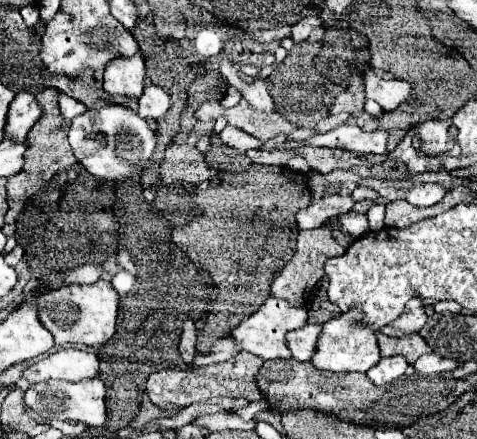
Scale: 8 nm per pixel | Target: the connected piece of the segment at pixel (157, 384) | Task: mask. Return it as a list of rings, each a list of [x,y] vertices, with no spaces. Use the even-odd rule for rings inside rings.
[[[232,360],[220,362],[220,364],[210,364],[202,368],[192,368],[192,370],[178,370],[178,368],[166,368],[160,372],[150,374],[146,382],[146,392],[152,400],[162,410],[178,410],[186,408],[194,402],[204,402],[214,396],[230,396],[230,398],[244,398],[244,400],[262,400],[262,390],[256,384],[256,374],[262,364],[234,364]]]

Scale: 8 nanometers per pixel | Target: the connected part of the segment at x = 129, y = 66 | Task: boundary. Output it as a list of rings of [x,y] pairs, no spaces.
[[[136,52],[130,58],[118,56],[106,64],[104,90],[120,96],[140,96],[144,90],[144,58]]]

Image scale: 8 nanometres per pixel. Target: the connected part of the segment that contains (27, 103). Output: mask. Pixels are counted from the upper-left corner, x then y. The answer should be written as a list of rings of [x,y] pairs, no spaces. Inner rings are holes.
[[[18,92],[10,104],[4,136],[6,138],[26,138],[26,134],[40,120],[40,116],[42,116],[42,106],[38,104],[36,96],[28,92]]]

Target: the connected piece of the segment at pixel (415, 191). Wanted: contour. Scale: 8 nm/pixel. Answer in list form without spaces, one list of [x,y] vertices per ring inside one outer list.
[[[416,184],[408,194],[406,202],[412,206],[434,206],[444,198],[444,188],[440,184]]]

